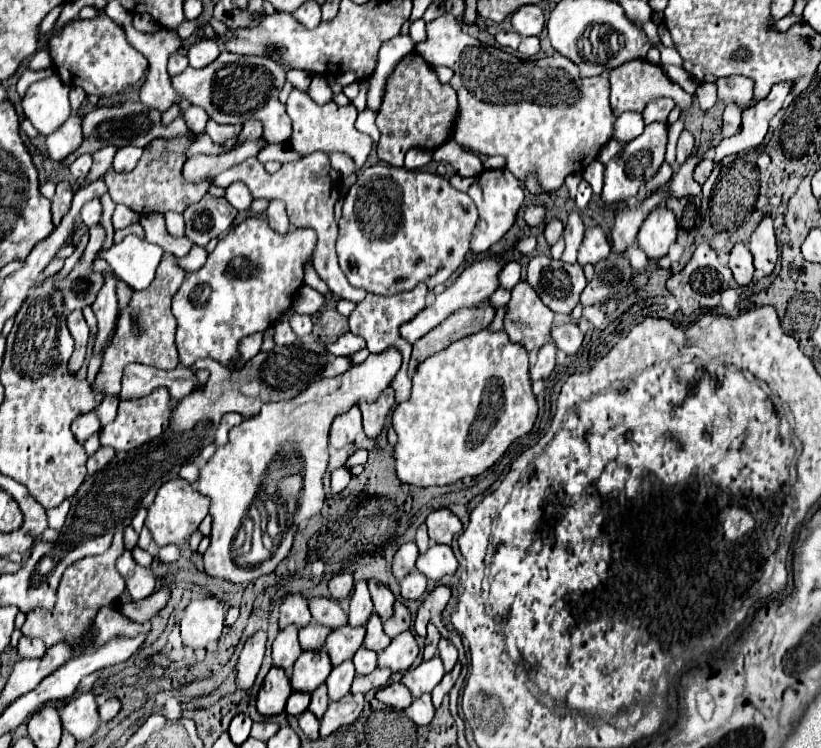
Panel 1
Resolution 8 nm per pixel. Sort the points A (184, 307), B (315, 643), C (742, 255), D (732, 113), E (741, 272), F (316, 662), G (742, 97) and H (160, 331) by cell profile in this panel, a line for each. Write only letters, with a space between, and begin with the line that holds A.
A
B
C E
D
F
G
H

